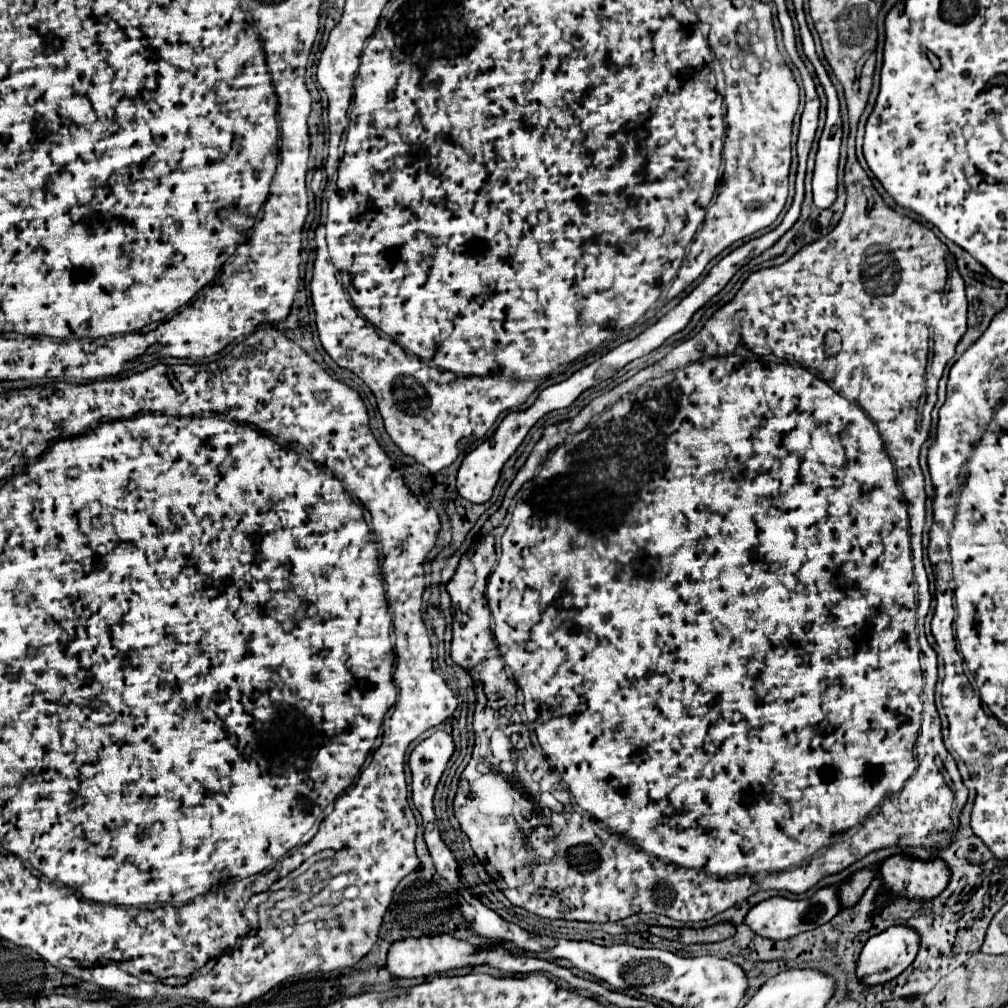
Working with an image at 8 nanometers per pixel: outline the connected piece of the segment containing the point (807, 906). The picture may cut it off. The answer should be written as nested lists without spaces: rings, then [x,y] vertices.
[[[823,887],[813,897],[801,899],[801,901],[791,901],[791,899],[785,899],[785,897],[771,897],[767,901],[755,905],[747,913],[747,925],[761,937],[789,939],[789,937],[795,937],[803,931],[811,931],[819,925],[829,923],[839,911],[841,911],[841,899],[839,899],[837,887]]]

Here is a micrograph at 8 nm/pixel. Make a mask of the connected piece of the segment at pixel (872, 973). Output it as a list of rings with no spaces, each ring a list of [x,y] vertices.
[[[895,925],[895,927],[885,929],[883,933],[871,937],[865,943],[859,963],[857,963],[857,977],[865,985],[879,985],[879,983],[895,979],[913,963],[913,959],[917,957],[917,951],[919,951],[919,943],[921,943],[921,937],[917,937],[917,931],[913,931],[913,927]]]

